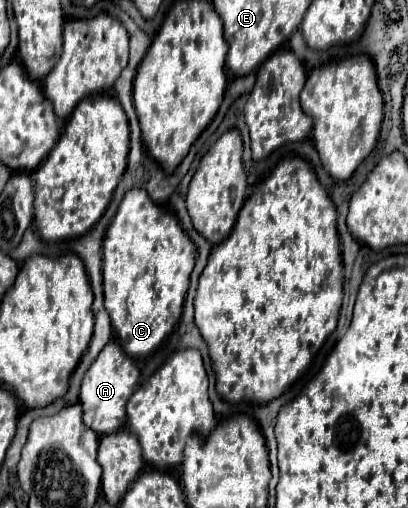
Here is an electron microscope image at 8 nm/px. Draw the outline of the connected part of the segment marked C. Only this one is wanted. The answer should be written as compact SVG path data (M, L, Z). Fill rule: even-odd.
M132 189L122 199L102 249L104 307L112 319L116 341L132 357L152 355L182 315L196 247L174 215L160 211L144 189Z

